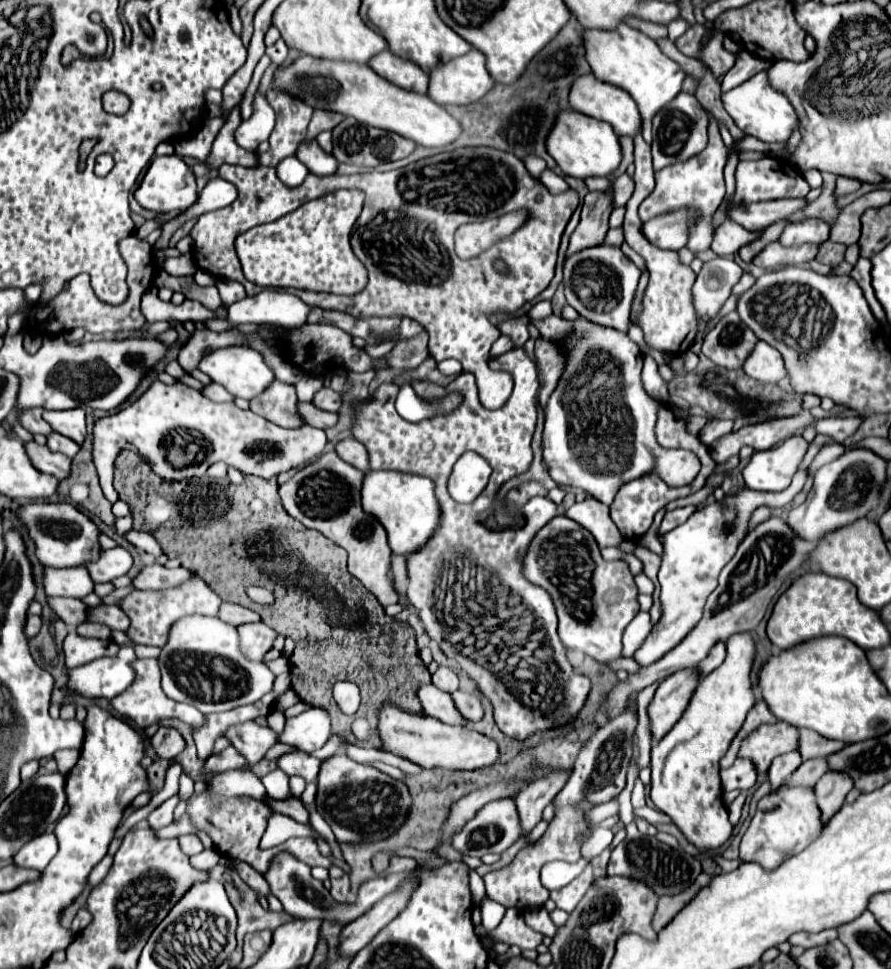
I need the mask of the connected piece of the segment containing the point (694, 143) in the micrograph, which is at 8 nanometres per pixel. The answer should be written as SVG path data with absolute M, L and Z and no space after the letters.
M679 93L653 117L653 169L659 171L677 161L685 161L707 145L707 115L695 95Z

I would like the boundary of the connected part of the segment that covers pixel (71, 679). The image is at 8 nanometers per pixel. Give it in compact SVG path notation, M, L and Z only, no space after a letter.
M113 631L111 633L111 639L119 639L119 655L117 657L101 657L101 659L95 659L91 663L85 663L85 665L79 665L75 669L67 669L67 691L71 695L81 695L85 699L99 699L99 697L105 697L105 699L113 699L117 697L121 691L125 691L133 679L135 679L135 673L131 669L131 661L135 661L135 651L131 647L131 641L125 637L123 631Z

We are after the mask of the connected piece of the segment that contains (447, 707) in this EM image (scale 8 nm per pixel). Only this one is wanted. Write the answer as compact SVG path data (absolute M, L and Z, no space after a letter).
M425 683L417 687L417 697L423 707L423 713L429 717L435 717L449 725L471 725L459 717L459 711L455 711L455 703L451 701L451 695L437 689L433 683Z

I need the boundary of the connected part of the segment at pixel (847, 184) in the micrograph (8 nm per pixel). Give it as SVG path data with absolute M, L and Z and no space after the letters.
M839 177L837 185L835 185L835 197L845 197L845 195L851 195L851 193L855 193L859 189L861 189L861 183L857 179Z

